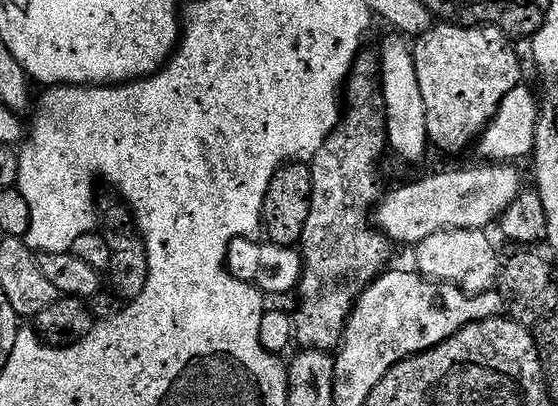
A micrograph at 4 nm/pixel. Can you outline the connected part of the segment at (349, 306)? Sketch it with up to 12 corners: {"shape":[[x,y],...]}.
{"shape":[[359,55],[310,164],[301,347],[333,353],[356,288],[387,271],[372,223],[387,155],[380,64]]}

